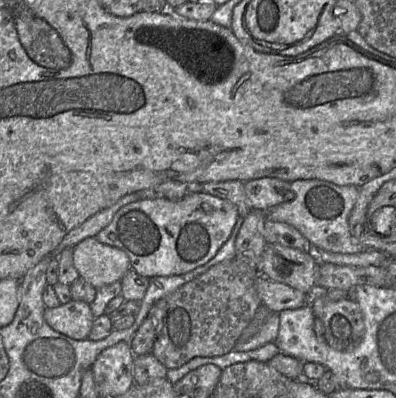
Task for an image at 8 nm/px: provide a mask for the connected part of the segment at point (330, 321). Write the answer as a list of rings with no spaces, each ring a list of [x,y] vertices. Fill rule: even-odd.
[[[314,295],[309,305],[315,317],[324,325],[324,338],[333,349],[348,352],[363,339],[365,323],[359,304],[351,298],[328,300]]]

